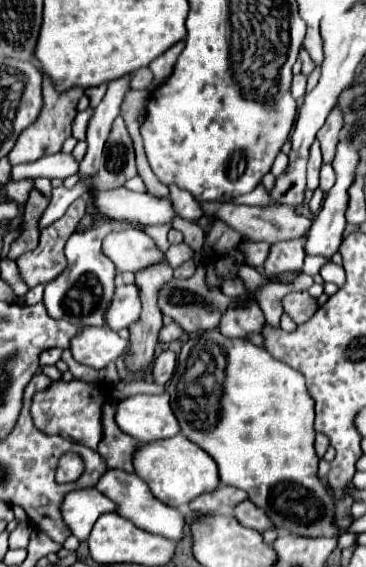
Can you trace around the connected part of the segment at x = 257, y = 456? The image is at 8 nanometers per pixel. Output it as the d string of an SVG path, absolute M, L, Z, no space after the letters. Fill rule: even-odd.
M208 330L208 332L198 332L198 334L188 336L188 340L182 346L182 352L178 356L176 372L174 372L172 380L168 382L168 394L172 398L172 410L174 410L174 416L180 424L182 434L214 458L214 462L218 466L220 482L224 482L226 486L234 486L234 488L244 490L248 494L248 500L266 512L266 516L272 520L276 530L296 534L296 536L306 536L306 538L332 538L332 536L340 536L346 532L346 528L336 526L336 498L334 498L334 494L318 478L320 458L316 456L316 450L314 450L314 400L310 398L306 382L298 370L286 366L284 362L278 362L264 348L254 346L250 340L242 340L242 338L232 340L232 338L222 336L218 330Z

